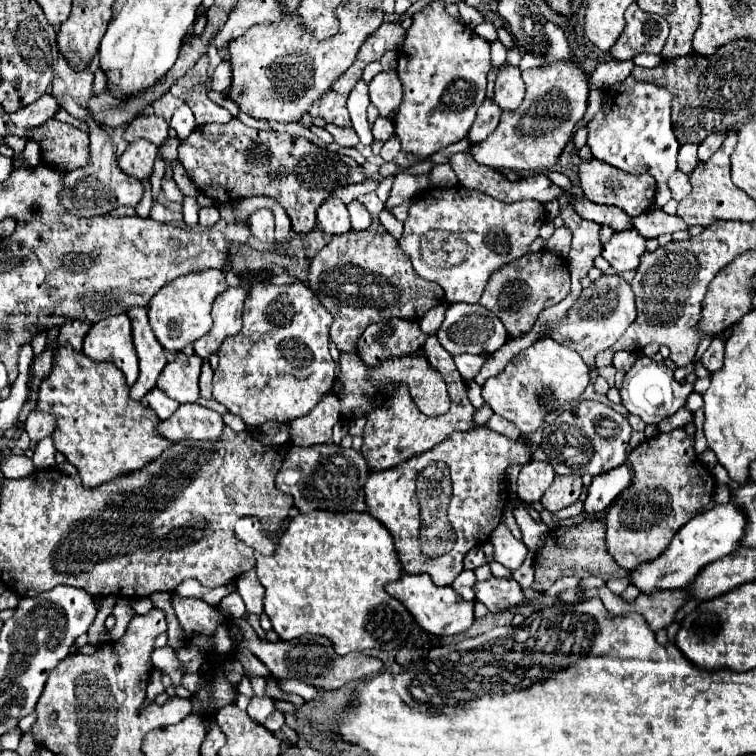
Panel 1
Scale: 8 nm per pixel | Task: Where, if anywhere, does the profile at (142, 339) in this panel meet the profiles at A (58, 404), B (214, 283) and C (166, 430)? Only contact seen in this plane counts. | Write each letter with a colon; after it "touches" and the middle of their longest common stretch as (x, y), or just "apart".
A: touches (132, 398)
B: touches (153, 330)
C: apart

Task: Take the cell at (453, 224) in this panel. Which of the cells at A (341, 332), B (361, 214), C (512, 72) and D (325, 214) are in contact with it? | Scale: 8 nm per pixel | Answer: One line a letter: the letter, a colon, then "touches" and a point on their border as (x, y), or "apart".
A: touches (420, 275)
B: apart
C: apart
D: apart

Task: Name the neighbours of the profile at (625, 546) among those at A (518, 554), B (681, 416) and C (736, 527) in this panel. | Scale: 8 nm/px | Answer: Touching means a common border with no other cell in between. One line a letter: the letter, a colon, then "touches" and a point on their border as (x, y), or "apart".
A: apart
B: touches (671, 430)
C: touches (668, 545)

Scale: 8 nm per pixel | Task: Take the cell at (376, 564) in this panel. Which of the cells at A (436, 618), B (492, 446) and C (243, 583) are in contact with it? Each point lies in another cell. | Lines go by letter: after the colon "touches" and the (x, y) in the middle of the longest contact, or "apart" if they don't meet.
A: touches (398, 599)
B: touches (391, 537)
C: touches (262, 587)

